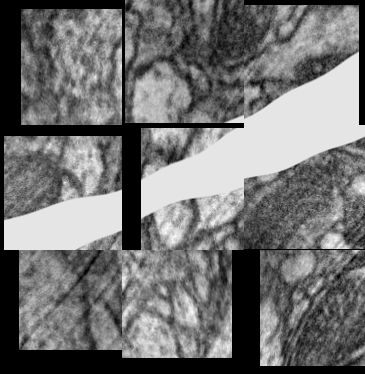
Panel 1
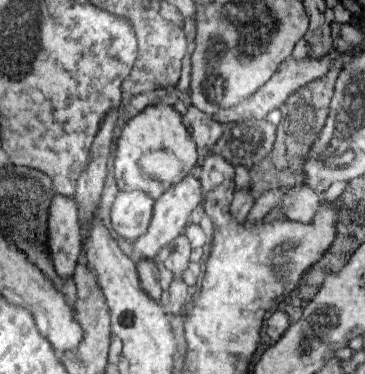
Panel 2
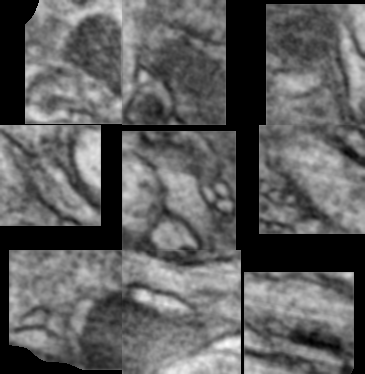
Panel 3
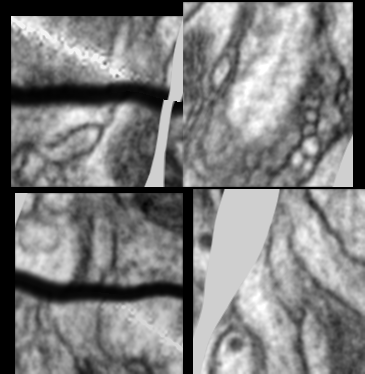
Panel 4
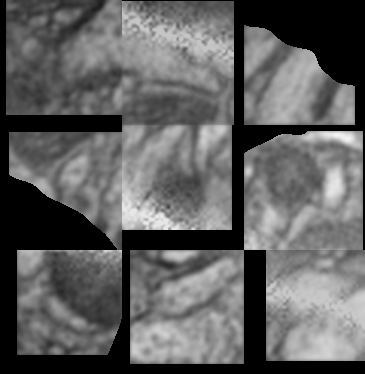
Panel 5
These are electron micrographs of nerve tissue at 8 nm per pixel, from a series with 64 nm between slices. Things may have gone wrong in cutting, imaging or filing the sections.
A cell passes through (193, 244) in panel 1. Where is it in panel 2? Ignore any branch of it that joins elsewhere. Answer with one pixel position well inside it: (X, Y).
(147, 271)

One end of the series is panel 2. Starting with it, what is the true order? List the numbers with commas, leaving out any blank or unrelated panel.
2, 4, 3, 5, 1

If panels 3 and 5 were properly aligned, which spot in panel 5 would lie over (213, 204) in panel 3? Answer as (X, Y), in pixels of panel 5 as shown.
(336, 262)

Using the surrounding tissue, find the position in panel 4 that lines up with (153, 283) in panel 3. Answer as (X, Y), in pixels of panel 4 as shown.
(298, 371)

